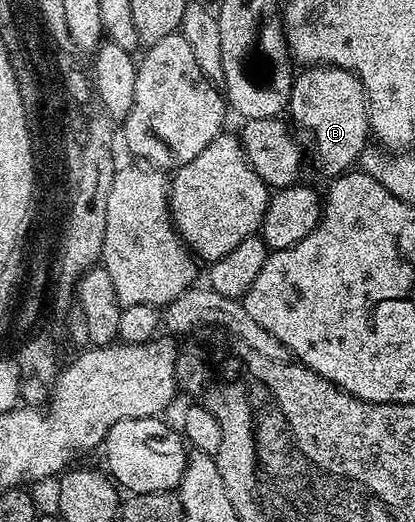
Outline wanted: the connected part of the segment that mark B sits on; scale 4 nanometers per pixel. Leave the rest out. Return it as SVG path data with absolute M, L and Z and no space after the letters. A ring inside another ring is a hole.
M311 65L309 67L303 68L301 72L295 76L294 82L292 83L292 87L290 88L290 103L288 106L288 114L290 113L289 120L292 122L294 120L293 128L295 130L303 129L304 132L310 136L310 149L308 145L308 157L314 160L314 165L319 169L320 172L323 173L326 177L335 177L335 179L341 178L343 174L347 171L353 170L355 166L359 164L360 158L367 148L368 138L371 136L370 132L370 107L366 104L366 92L364 91L364 87L362 86L362 80L355 75L355 73L350 73L347 69L341 69L340 67L336 67L335 65Z

